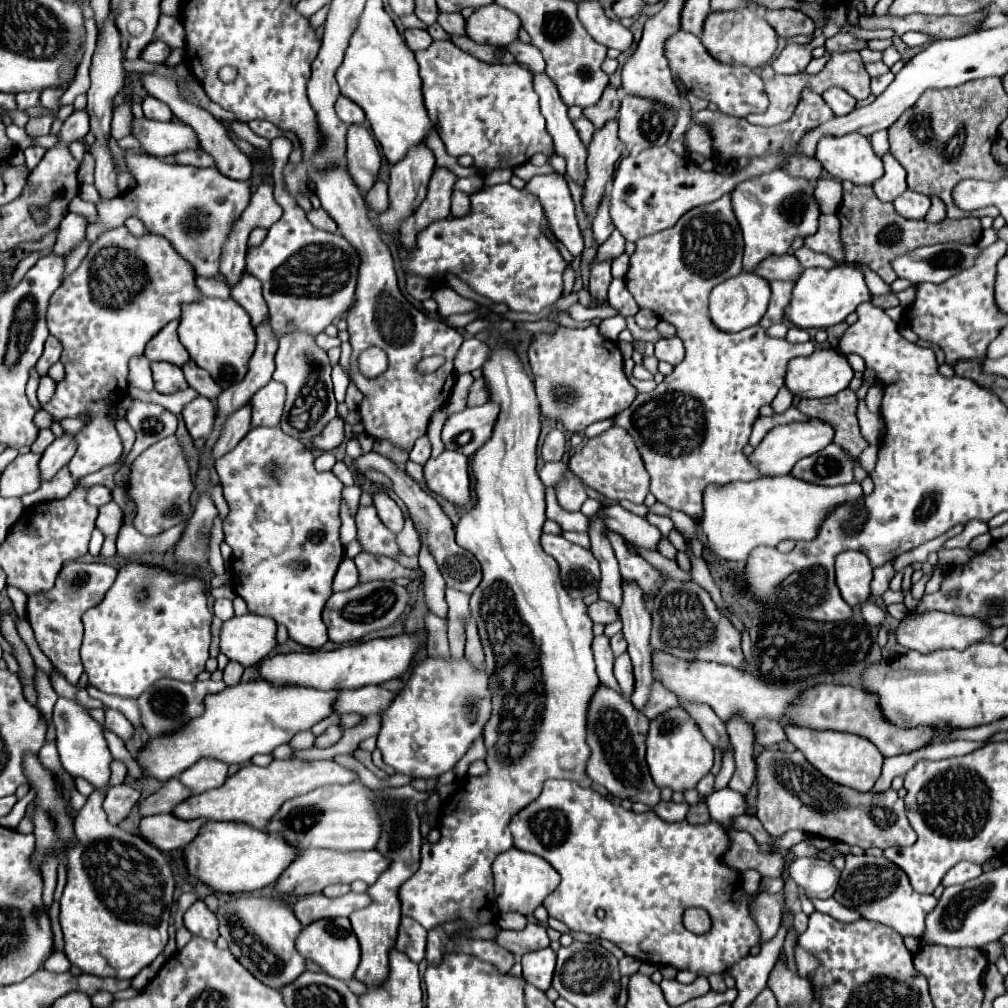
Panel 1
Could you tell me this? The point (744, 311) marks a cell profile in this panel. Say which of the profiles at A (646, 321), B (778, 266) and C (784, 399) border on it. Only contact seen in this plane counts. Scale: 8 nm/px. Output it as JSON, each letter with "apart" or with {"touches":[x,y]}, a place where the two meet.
{"A":"apart","B":{"touches":[762,277]},"C":"apart"}

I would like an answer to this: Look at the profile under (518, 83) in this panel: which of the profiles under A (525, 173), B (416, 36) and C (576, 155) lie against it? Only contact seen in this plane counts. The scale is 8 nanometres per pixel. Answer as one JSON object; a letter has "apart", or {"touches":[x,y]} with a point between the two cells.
{"A":{"touches":[521,164]},"B":{"touches":[425,48]},"C":{"touches":[542,113]}}

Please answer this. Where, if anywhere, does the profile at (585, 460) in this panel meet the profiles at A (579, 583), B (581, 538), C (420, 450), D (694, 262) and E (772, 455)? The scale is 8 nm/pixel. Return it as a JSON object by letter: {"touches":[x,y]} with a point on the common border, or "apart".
{"A":"apart","B":"apart","C":"apart","D":{"touches":[637,451]},"E":"apart"}

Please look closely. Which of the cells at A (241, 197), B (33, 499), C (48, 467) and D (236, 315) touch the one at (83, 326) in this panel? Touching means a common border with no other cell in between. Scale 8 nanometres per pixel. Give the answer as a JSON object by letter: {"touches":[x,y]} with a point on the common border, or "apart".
{"A":{"touches":[174,250]},"B":{"touches":[71,474]},"C":{"touches":[74,450]},"D":{"touches":[187,302]}}

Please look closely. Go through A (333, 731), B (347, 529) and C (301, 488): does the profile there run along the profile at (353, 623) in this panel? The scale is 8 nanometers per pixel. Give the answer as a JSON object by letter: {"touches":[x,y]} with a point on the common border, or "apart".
{"A":"apart","B":"apart","C":{"touches":[322,617]}}

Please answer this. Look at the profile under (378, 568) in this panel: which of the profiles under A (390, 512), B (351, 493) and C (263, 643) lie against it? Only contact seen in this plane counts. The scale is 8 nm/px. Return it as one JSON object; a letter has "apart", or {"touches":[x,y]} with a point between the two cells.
{"A":"apart","B":"apart","C":"apart"}

